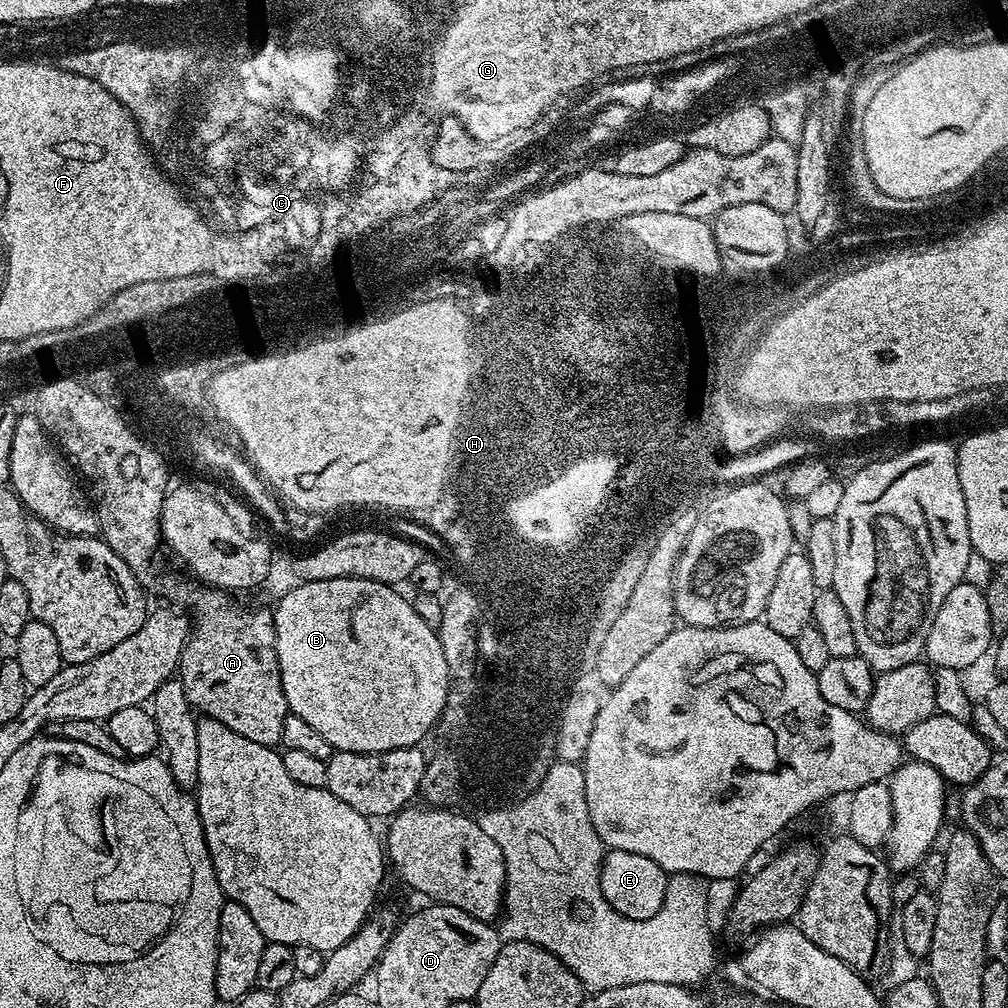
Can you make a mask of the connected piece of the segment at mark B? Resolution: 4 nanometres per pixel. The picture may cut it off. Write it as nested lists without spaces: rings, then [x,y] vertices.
[[[347,576],[333,580],[306,580],[295,585],[274,607],[276,621],[276,653],[282,678],[282,690],[286,694],[289,713],[304,721],[310,722],[326,742],[330,742],[337,752],[385,752],[399,748],[414,748],[423,741],[424,735],[434,726],[434,722],[442,714],[446,706],[450,677],[446,666],[446,657],[442,655],[442,642],[437,629],[431,628],[422,618],[418,618],[418,610],[414,610],[411,599],[403,596],[391,584],[383,584],[377,580],[363,580]]]

